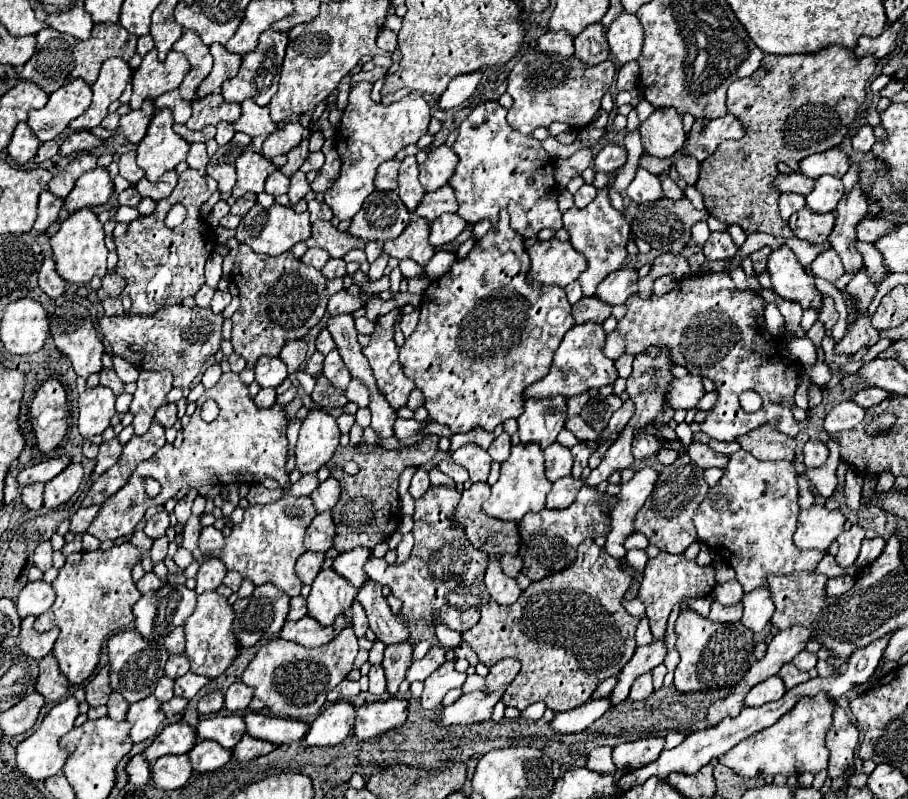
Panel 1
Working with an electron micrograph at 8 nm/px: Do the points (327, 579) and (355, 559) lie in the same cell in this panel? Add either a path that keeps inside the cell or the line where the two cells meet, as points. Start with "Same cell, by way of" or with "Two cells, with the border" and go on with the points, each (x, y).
Two cells, with the border (332, 567), (340, 576), (351, 582), (357, 591)

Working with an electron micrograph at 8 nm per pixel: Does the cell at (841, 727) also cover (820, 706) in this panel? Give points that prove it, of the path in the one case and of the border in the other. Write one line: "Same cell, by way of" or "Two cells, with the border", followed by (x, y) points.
Two cells, with the border (827, 769), (829, 764), (829, 750), (826, 746), (825, 739), (826, 734), (829, 732), (830, 726), (832, 726), (834, 706), (836, 704)

